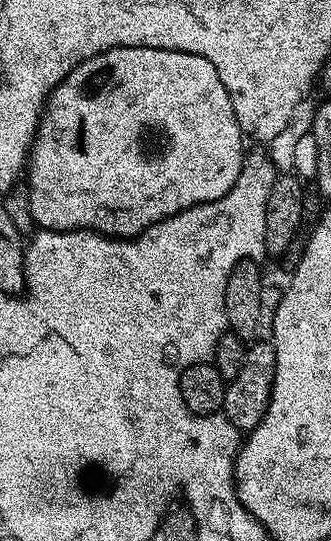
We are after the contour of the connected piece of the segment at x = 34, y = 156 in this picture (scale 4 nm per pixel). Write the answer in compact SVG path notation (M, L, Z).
M111 47L109 51L82 61L82 65L75 67L48 96L36 130L36 139L32 142L32 149L28 153L26 190L32 216L37 228L46 231L99 231L101 235L131 239L141 235L147 227L153 227L163 219L169 219L171 215L176 215L199 203L209 203L230 193L244 167L246 154L244 143L246 144L246 136L238 125L230 93L226 93L226 85L222 85L218 69L214 69L214 65L206 61L206 57L170 49Z

